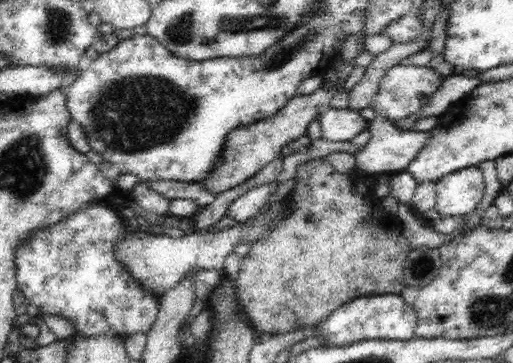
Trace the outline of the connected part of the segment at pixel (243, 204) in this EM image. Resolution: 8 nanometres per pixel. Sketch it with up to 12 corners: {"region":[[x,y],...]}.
{"region":[[276,180],[249,189],[231,202],[239,223],[259,213],[278,187]]}

